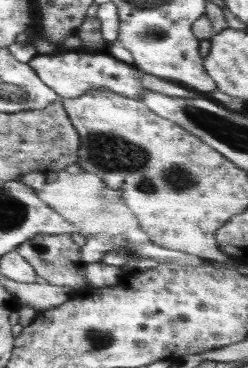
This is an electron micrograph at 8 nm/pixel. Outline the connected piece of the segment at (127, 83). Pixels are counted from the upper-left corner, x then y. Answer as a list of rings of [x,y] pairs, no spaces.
[[[60,51],[56,54],[38,54],[28,64],[35,70],[37,77],[48,85],[59,97],[76,98],[91,88],[111,90],[117,94],[139,99],[145,93],[139,76],[143,74],[135,65],[125,63],[105,51],[85,53],[81,51]]]

